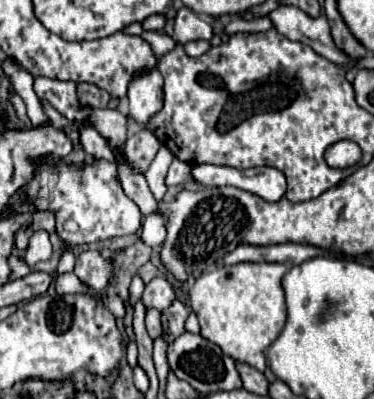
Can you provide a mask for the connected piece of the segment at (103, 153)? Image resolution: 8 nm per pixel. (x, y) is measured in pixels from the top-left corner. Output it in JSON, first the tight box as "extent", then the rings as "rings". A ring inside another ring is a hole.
{"extent":[77,124,115,162],"rings":[[[77,124],[77,130],[79,130],[79,144],[85,148],[85,152],[89,156],[115,162],[115,154],[111,152],[111,148],[107,148],[107,142],[95,132],[95,128],[87,128],[83,124]]]}

